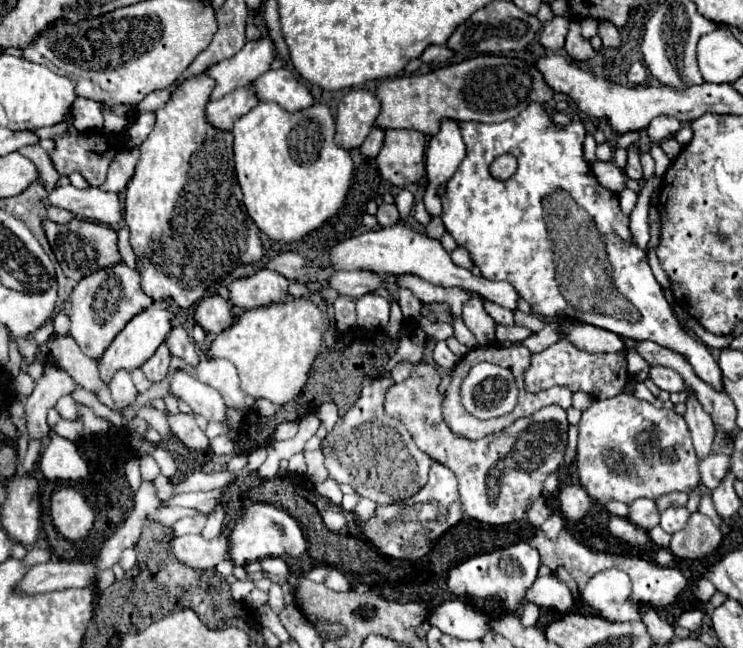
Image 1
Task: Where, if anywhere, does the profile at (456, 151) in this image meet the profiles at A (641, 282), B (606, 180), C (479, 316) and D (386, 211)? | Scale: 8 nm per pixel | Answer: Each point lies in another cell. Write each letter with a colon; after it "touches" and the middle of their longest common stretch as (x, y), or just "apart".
A: touches (462, 140)
B: apart
C: apart
D: apart

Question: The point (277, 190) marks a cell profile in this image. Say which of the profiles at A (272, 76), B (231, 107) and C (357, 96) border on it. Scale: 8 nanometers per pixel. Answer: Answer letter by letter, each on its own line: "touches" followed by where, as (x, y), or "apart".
A: touches (284, 108)
B: touches (243, 116)
C: touches (334, 135)

